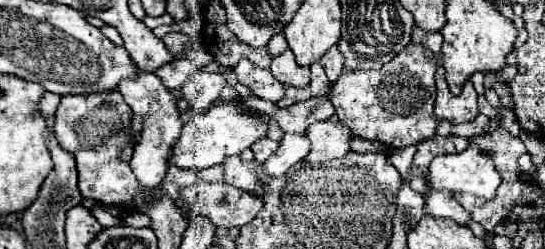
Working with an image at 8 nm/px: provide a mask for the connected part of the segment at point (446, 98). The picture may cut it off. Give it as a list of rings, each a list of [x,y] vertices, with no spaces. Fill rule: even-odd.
[[[443,64],[437,66],[435,80],[437,80],[437,98],[435,98],[437,118],[445,118],[453,124],[461,124],[461,122],[473,120],[479,114],[477,112],[477,92],[469,80],[463,84],[463,90],[459,96],[451,94],[451,90],[447,88],[447,82],[443,76]]]

